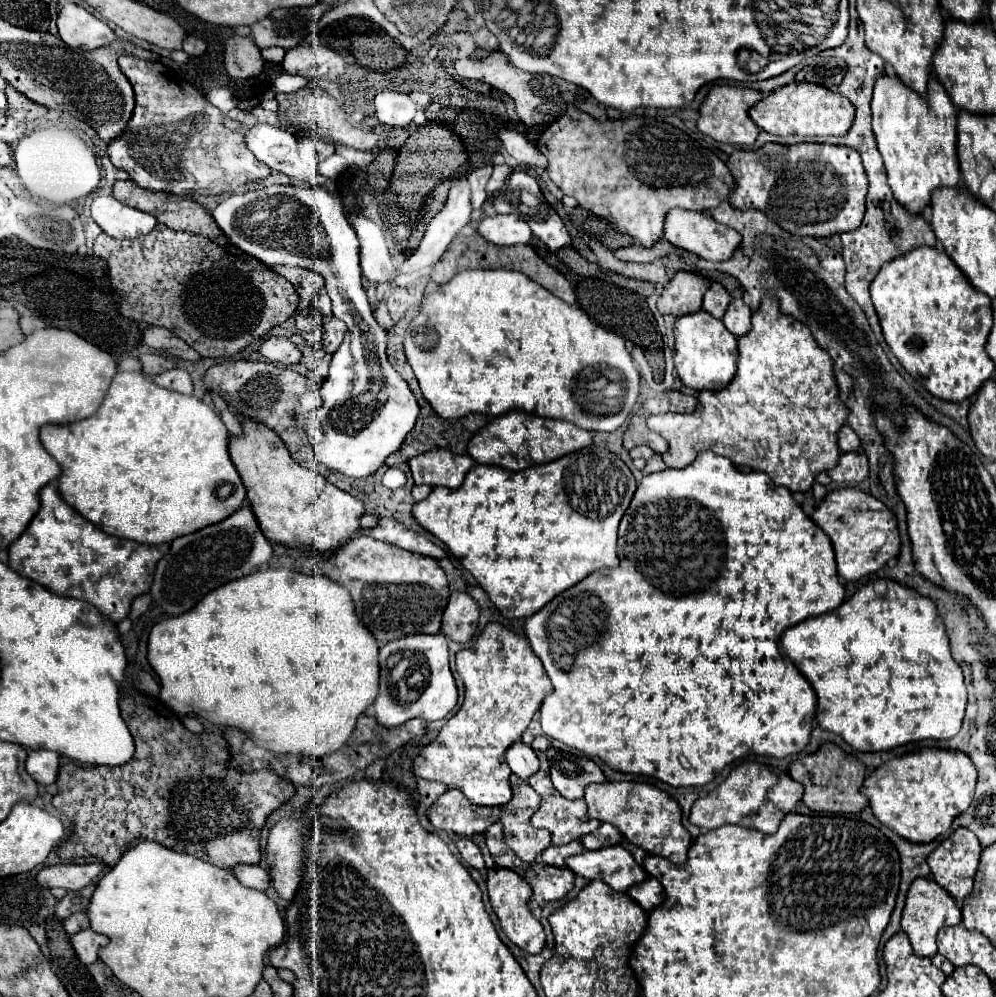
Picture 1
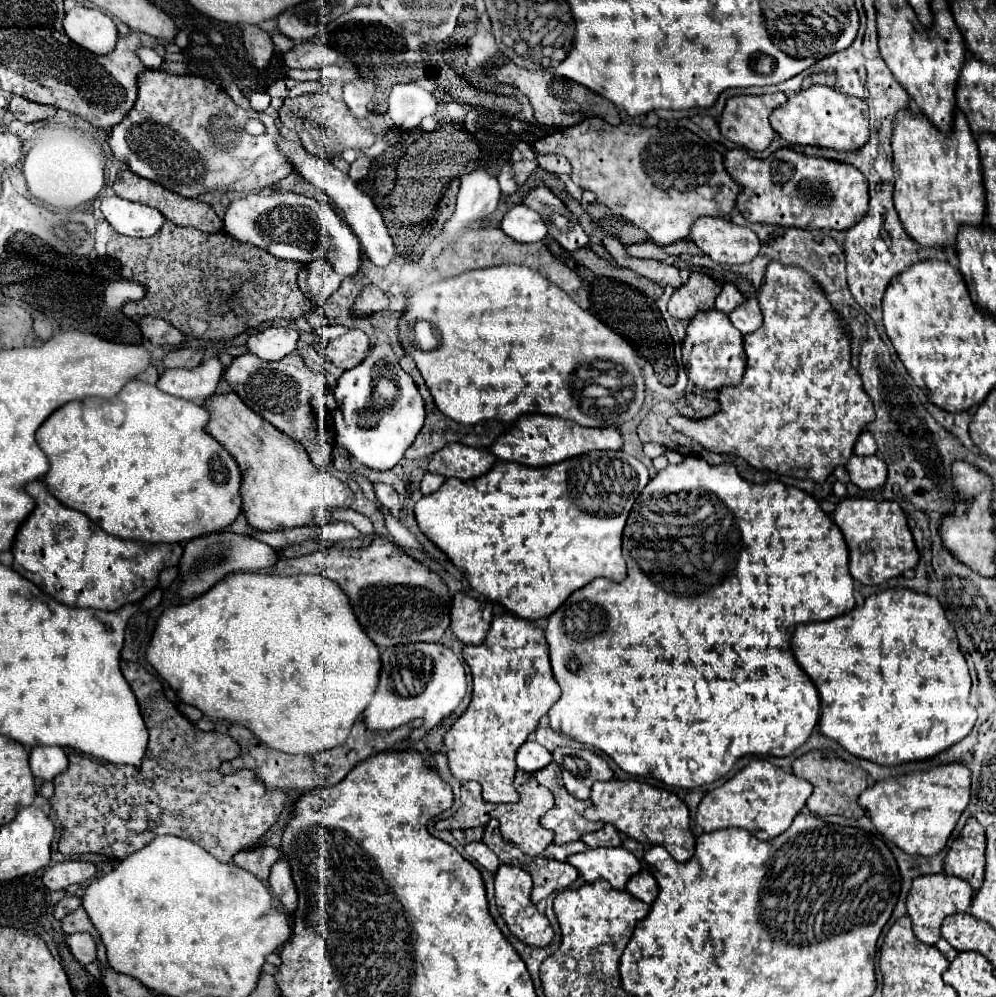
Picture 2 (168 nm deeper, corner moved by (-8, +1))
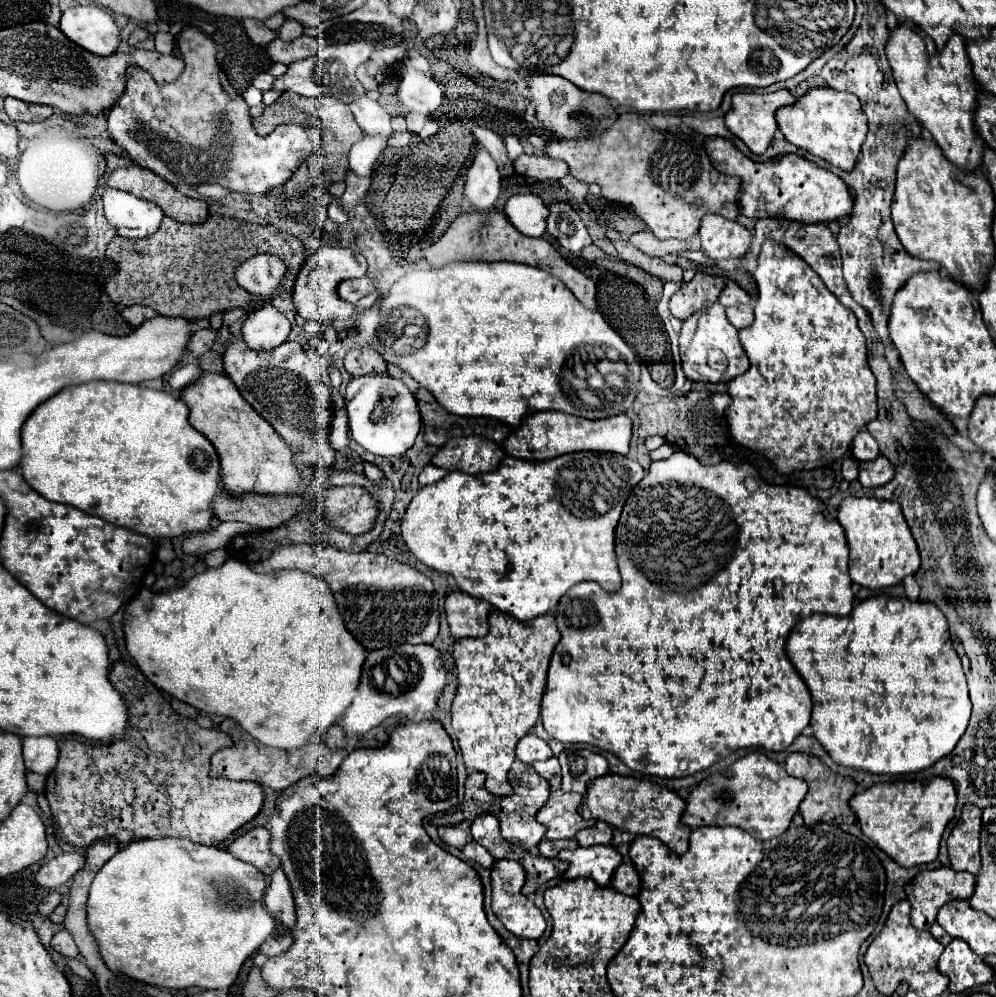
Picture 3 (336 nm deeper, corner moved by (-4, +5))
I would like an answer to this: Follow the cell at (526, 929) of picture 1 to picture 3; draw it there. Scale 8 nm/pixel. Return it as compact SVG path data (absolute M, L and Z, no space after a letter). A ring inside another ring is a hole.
M500 859L500 861L494 861L490 873L492 873L492 911L496 913L496 917L516 937L540 939L544 935L544 929L546 929L546 919L540 913L540 909L528 897L522 895L522 887L524 887L524 881L526 881L524 867L516 861Z

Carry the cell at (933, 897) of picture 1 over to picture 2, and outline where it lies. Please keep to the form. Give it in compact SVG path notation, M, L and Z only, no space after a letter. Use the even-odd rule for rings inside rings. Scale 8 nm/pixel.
M946 873L916 877L912 883L912 889L908 893L908 899L906 899L908 913L912 917L914 935L922 943L934 945L940 939L940 923L944 921L944 917L948 917L950 913L956 913L956 911L966 911L970 907L972 895L974 895L974 891L970 887L972 885L968 881L958 879L958 877L950 877Z

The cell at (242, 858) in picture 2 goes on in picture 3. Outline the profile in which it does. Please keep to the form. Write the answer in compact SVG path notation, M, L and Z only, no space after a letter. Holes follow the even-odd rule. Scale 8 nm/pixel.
M256 827L236 841L230 843L228 851L246 863L258 867L264 875L270 875L276 867L280 867L280 859L270 851L270 833L264 827Z

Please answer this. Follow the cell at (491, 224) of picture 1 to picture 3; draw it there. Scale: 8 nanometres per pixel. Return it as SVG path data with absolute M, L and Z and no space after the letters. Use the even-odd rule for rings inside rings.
M514 195L506 201L504 215L508 221L528 237L542 237L546 229L548 207L538 195Z

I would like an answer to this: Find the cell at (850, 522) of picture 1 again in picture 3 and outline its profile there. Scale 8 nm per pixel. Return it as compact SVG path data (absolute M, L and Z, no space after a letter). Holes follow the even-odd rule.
M846 497L838 507L838 521L844 527L850 545L850 577L854 583L868 589L882 589L896 585L906 575L914 575L918 571L918 547L896 501Z

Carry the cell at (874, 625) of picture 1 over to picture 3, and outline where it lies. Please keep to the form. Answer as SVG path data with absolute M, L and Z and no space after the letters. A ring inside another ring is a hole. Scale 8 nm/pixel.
M876 595L864 599L858 607L852 609L850 615L846 617L836 617L836 615L810 615L802 621L798 621L788 637L786 643L786 653L796 667L796 671L802 675L806 681L810 693L812 693L812 719L810 725L814 729L814 737L824 745L824 749L830 753L830 757L844 767L852 769L862 769L870 773L886 773L886 775L902 775L902 773L914 773L932 767L938 759L946 757L958 743L958 739L964 735L968 721L970 721L970 697L968 697L968 687L966 687L966 677L962 671L960 657L956 655L952 641L950 641L950 631L948 631L948 621L944 613L932 603L932 601L908 601L904 599L904 607L898 613L890 613L886 609L886 595Z

